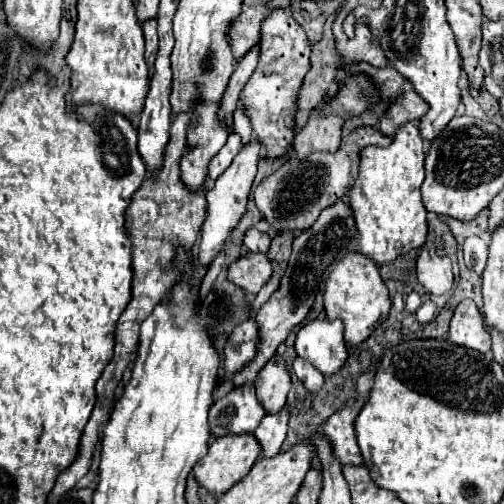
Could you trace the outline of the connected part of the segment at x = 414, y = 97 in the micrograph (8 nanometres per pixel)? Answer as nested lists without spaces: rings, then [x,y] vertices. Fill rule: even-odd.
[[[408,88],[386,112],[386,116],[380,120],[380,132],[386,136],[394,136],[394,132],[400,128],[400,124],[418,122],[422,114],[426,114],[428,104],[412,90]]]

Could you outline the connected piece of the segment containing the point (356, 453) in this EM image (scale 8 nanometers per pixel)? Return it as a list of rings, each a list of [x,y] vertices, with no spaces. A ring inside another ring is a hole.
[[[368,394],[358,396],[354,402],[346,404],[342,410],[336,410],[324,424],[316,428],[322,436],[328,438],[332,446],[334,458],[340,460],[340,464],[352,464],[352,466],[364,466],[362,452],[358,450],[356,432],[354,432],[354,420],[360,412],[360,408],[366,404]]]

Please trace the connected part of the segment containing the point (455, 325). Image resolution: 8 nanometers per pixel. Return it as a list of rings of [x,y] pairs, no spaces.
[[[462,300],[456,306],[454,316],[450,320],[448,340],[458,346],[478,350],[482,354],[490,352],[490,334],[486,332],[482,314],[478,312],[478,308],[472,300]]]

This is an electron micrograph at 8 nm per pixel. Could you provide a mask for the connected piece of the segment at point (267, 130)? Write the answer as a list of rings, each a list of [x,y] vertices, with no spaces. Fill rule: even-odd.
[[[274,10],[262,22],[262,38],[260,38],[260,60],[250,76],[248,84],[240,94],[240,102],[246,106],[250,116],[254,134],[264,144],[264,156],[274,160],[292,146],[292,128],[296,114],[296,94],[302,86],[306,72],[310,70],[310,46],[306,32],[302,32],[300,24],[286,10]]]

